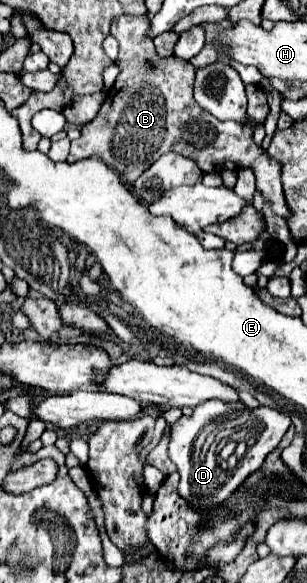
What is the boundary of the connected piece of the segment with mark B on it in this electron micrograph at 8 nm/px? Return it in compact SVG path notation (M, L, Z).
M145 16L113 18L111 34L119 42L121 74L107 92L99 114L81 126L81 136L71 142L71 154L67 160L75 162L95 154L107 166L115 168L129 186L167 152L191 158L203 172L251 168L263 202L271 204L273 214L285 218L289 210L281 190L281 162L253 142L249 126L221 122L195 102L193 64L179 58L159 58L153 42L145 38L147 26L149 20Z

